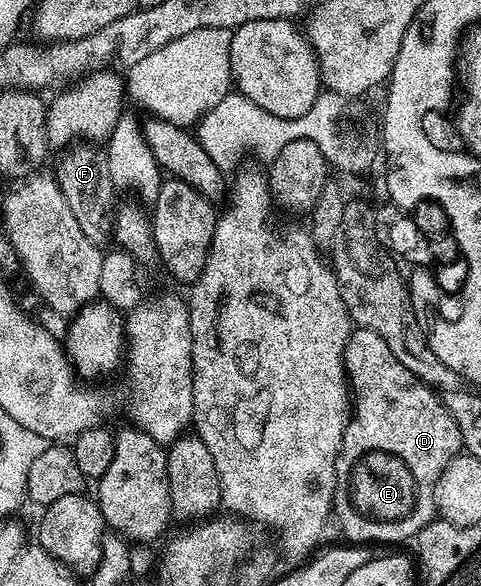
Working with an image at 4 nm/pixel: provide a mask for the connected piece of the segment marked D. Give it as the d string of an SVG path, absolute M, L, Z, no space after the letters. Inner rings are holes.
M352 329L343 349L343 367L353 395L353 409L341 446L345 446L347 458L367 448L385 448L409 462L419 484L419 504L409 516L409 540L414 539L419 530L436 517L435 485L441 472L445 472L447 465L463 450L461 428L457 428L457 420L453 420L446 401L426 382L413 376L413 372L389 352L389 344L385 344L377 332Z

